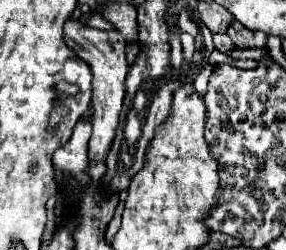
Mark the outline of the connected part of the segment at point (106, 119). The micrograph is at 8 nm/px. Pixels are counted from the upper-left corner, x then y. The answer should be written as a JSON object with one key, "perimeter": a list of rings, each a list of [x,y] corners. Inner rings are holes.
{"perimeter":[[[70,18],[64,24],[64,42],[76,52],[80,60],[84,60],[90,70],[92,70],[92,138],[90,138],[90,148],[88,156],[92,160],[104,160],[108,156],[108,146],[112,144],[114,132],[116,132],[116,122],[120,116],[122,100],[124,100],[124,82],[128,76],[128,64],[124,58],[124,36],[118,30],[96,30],[88,28],[82,22]]]}

